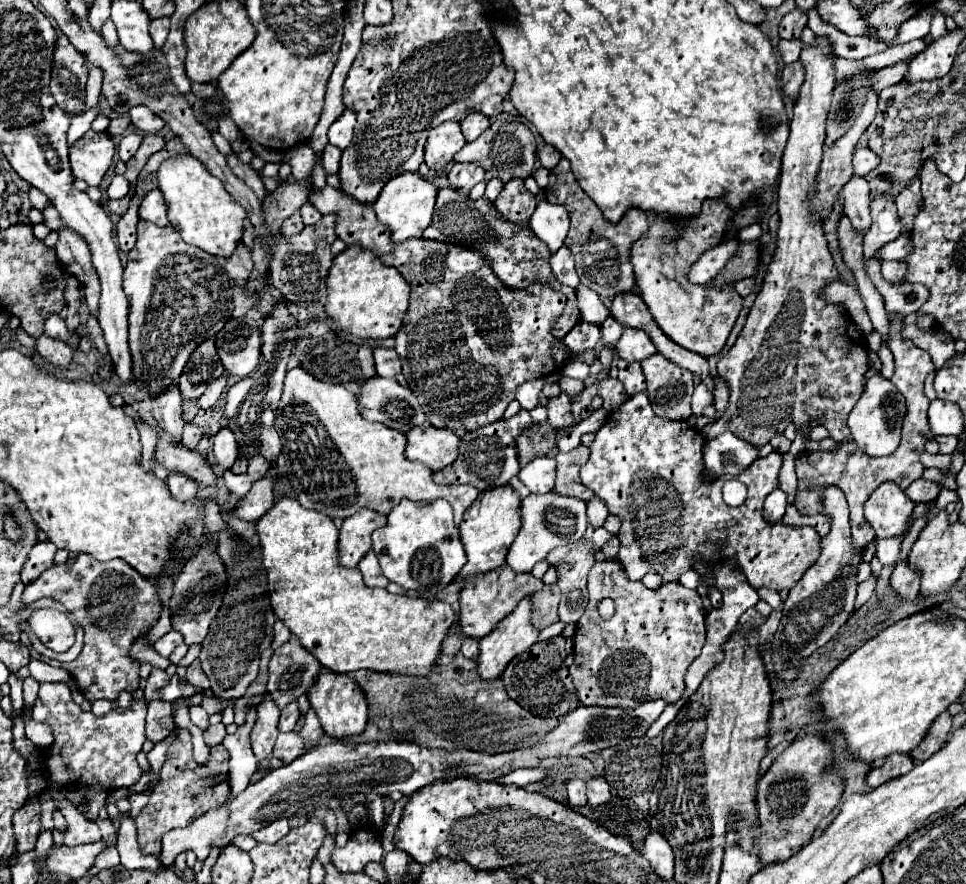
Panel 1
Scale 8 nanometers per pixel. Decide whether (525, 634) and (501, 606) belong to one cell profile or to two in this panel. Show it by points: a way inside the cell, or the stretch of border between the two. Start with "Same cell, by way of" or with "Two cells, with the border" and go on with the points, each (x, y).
Two cells, with the border (479, 639), (487, 636), (505, 616), (508, 616), (517, 607), (517, 604), (523, 598), (530, 597)

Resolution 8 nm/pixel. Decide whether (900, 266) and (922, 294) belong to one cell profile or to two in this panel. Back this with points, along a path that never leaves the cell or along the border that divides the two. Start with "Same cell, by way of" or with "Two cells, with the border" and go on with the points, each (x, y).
Two cells, with the border (881, 262), (879, 269), (882, 276), (890, 284), (898, 284), (906, 280)

